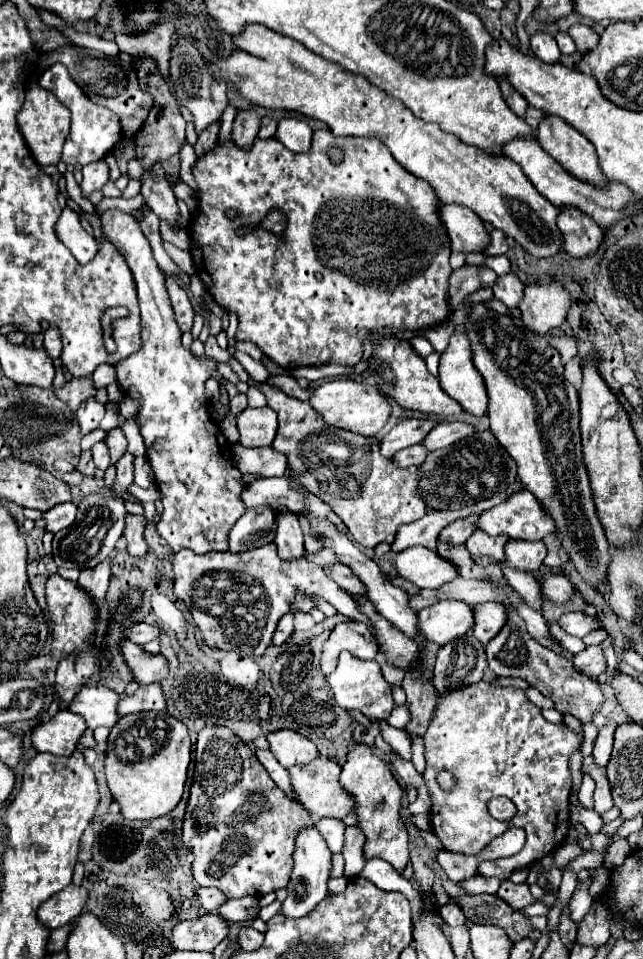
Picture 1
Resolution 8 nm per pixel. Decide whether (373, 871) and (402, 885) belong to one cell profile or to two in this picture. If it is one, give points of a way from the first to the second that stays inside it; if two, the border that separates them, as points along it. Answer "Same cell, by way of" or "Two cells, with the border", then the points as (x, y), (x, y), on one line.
Same cell, by way of (396, 883)

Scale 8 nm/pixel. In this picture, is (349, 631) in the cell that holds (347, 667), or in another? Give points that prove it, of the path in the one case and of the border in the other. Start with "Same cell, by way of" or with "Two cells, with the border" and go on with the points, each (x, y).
Two cells, with the border (326, 677), (336, 669), (339, 655), (343, 651), (348, 651), (353, 657), (359, 658), (361, 661), (372, 661), (374, 659)

